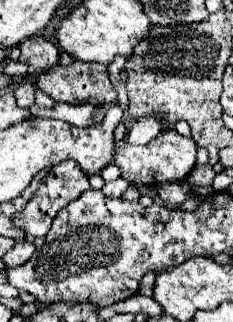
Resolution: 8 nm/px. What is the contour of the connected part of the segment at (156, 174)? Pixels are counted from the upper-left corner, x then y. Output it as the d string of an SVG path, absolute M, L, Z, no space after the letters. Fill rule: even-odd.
M165 131L159 133L157 139L153 139L147 145L129 145L121 143L115 153L115 165L121 169L121 177L133 185L157 185L165 181L181 181L185 179L191 169L195 167L195 153L197 143L191 137L181 137L177 131Z

